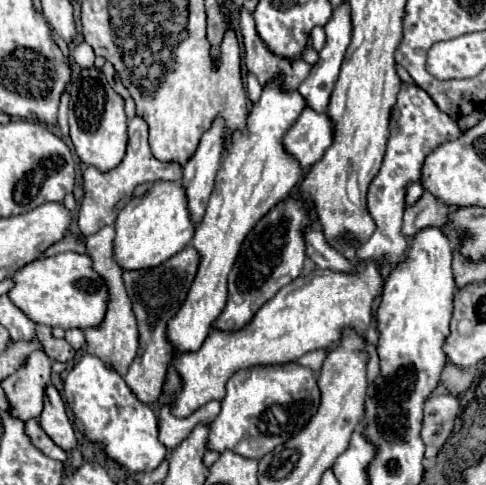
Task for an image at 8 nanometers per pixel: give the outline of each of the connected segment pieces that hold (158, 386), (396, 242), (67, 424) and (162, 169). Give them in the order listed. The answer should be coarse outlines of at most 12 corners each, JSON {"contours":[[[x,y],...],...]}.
{"contours":[[[194,246],[156,268],[124,270],[140,330],[124,380],[142,404],[162,392],[168,320],[198,272]],[[402,84],[368,188],[376,230],[356,252],[382,280],[400,260],[408,184],[460,128],[422,88]],[[52,384],[40,424],[66,452],[78,446],[66,404]],[[128,122],[124,160],[84,170],[78,214],[86,236],[114,224],[138,184],[182,180],[178,162],[148,146],[148,124]]]}

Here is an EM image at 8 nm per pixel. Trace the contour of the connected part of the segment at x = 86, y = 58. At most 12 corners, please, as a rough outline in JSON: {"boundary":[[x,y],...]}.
{"boundary":[[86,42],[72,50],[78,66],[94,66],[94,50]]}

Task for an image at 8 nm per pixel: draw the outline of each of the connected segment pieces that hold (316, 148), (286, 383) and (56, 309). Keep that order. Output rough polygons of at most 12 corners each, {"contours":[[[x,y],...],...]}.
{"contours":[[[304,108],[284,136],[304,168],[320,160],[334,140],[326,112]],[[296,362],[238,370],[208,450],[260,460],[320,406]],[[88,254],[38,258],[10,300],[46,326],[98,328],[108,288]]]}

